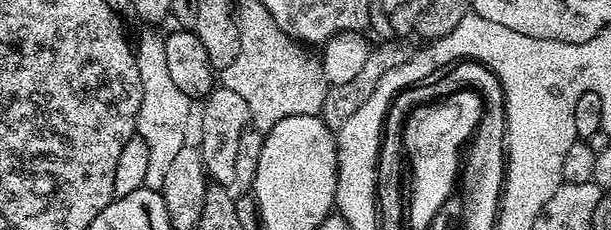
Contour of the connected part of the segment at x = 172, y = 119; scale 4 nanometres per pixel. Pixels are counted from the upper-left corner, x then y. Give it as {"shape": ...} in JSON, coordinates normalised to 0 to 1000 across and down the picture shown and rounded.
{"shape":[[[237,143],[231,183],[223,183],[221,226],[227,343],[234,378],[234,430],[227,448],[224,487],[223,591],[241,604],[241,643],[245,717],[241,722],[241,761],[245,778],[262,778],[273,761],[280,704],[293,661],[293,639],[306,622],[303,574],[309,561],[309,457],[313,426],[300,413],[293,378],[286,378],[285,348],[273,296],[273,222],[270,217],[270,161],[257,143]]]}

